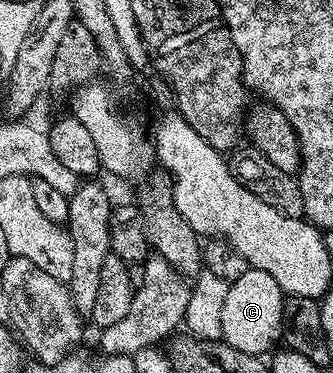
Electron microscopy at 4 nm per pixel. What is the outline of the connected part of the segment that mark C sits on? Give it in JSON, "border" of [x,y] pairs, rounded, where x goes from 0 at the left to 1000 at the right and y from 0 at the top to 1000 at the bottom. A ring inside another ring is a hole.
{"border":[[[748,721],[727,732],[727,743],[694,751],[679,786],[679,818],[667,818],[670,917],[688,920],[706,941],[802,954],[832,928],[826,920],[844,917],[853,895],[856,799],[850,775],[835,753],[823,753],[823,743],[811,743],[811,732]]]}

